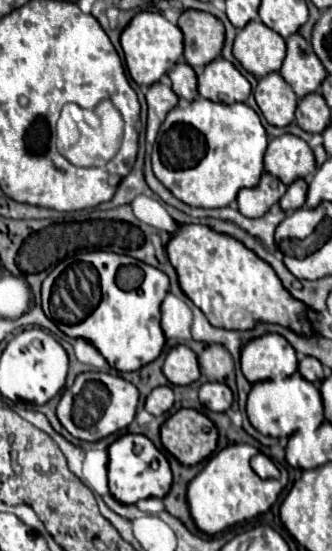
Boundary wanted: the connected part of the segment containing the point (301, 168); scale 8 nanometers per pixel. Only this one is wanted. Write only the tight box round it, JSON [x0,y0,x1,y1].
[264,134,316,186]

